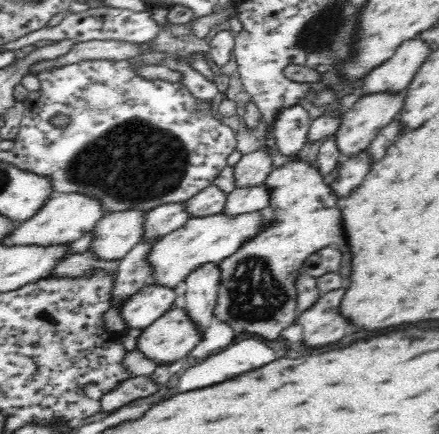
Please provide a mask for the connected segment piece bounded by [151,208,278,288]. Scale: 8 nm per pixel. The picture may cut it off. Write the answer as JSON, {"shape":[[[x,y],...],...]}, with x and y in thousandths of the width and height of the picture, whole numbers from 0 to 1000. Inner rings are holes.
{"shape":[[[579,479],[556,488],[487,488],[437,500],[415,525],[376,539],[346,578],[344,608],[353,618],[353,650],[374,659],[403,659],[428,629],[465,604],[497,604],[535,588],[560,560],[588,541],[631,523],[629,479]]]}

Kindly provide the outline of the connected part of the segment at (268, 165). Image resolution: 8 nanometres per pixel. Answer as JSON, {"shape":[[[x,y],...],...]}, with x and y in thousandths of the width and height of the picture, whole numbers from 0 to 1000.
{"shape":[[[610,336],[558,355],[533,385],[540,429],[583,429],[604,419],[615,396],[626,389],[620,350]]]}

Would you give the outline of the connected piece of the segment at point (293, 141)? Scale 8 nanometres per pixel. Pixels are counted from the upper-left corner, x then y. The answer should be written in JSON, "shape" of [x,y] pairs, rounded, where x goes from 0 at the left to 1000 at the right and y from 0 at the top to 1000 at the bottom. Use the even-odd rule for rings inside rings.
{"shape":[[[686,244],[642,256],[622,311],[636,348],[658,364],[679,364],[677,353],[704,327],[711,286],[706,263]]]}

